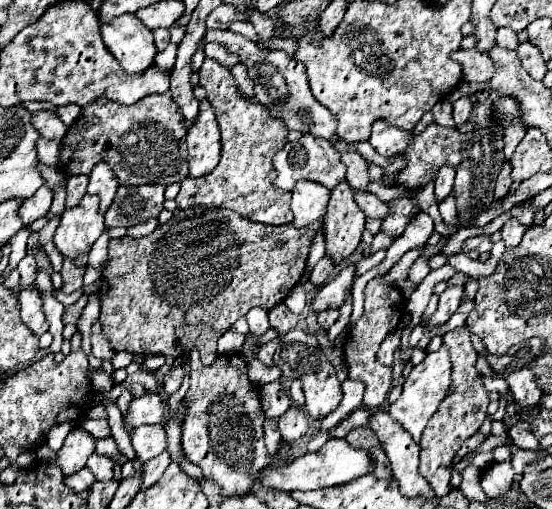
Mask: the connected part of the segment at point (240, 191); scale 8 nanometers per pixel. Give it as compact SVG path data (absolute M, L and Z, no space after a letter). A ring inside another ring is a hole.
M213 59L203 61L199 75L199 83L207 91L207 99L215 109L221 129L221 161L211 173L203 177L185 177L181 181L181 191L175 197L177 207L225 207L237 211L245 219L265 225L291 223L291 195L287 195L285 191L277 191L271 185L275 179L273 155L277 155L287 143L287 125L283 123L283 119L273 119L267 107L263 107L261 103L239 95L239 89L235 87L235 79L229 69L215 63Z

